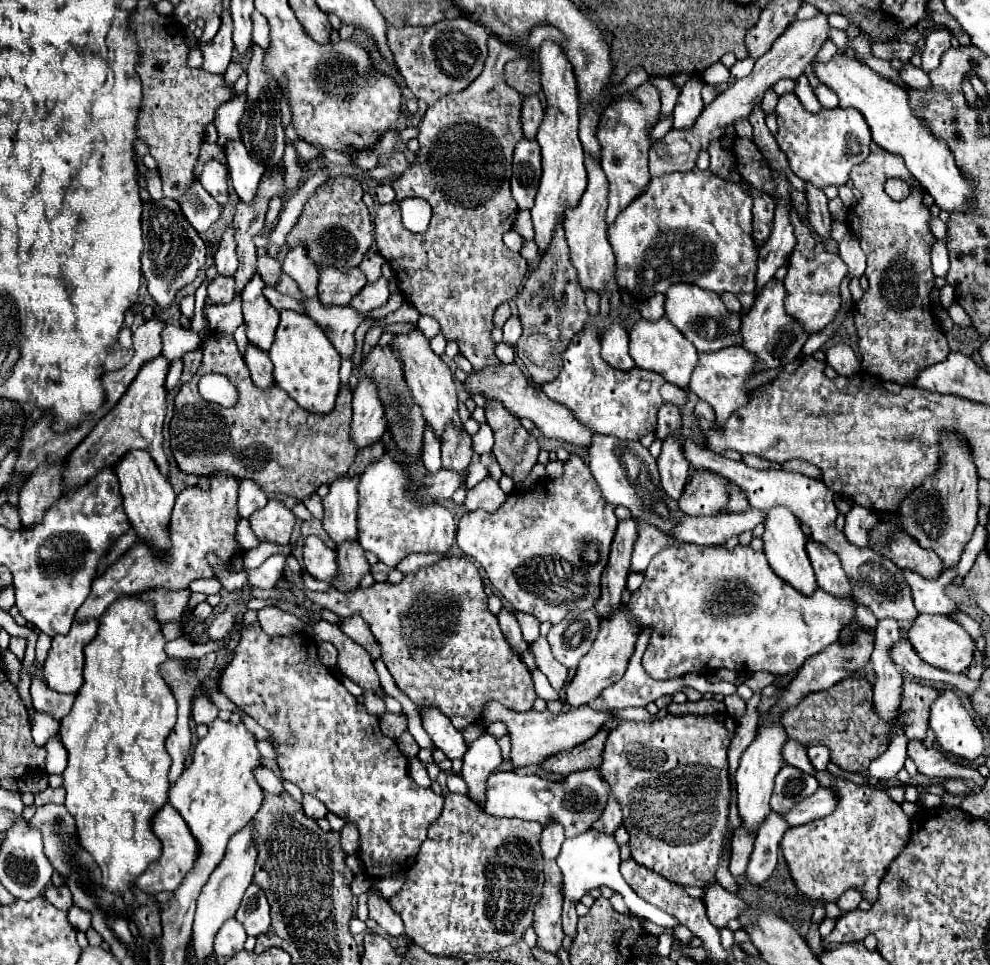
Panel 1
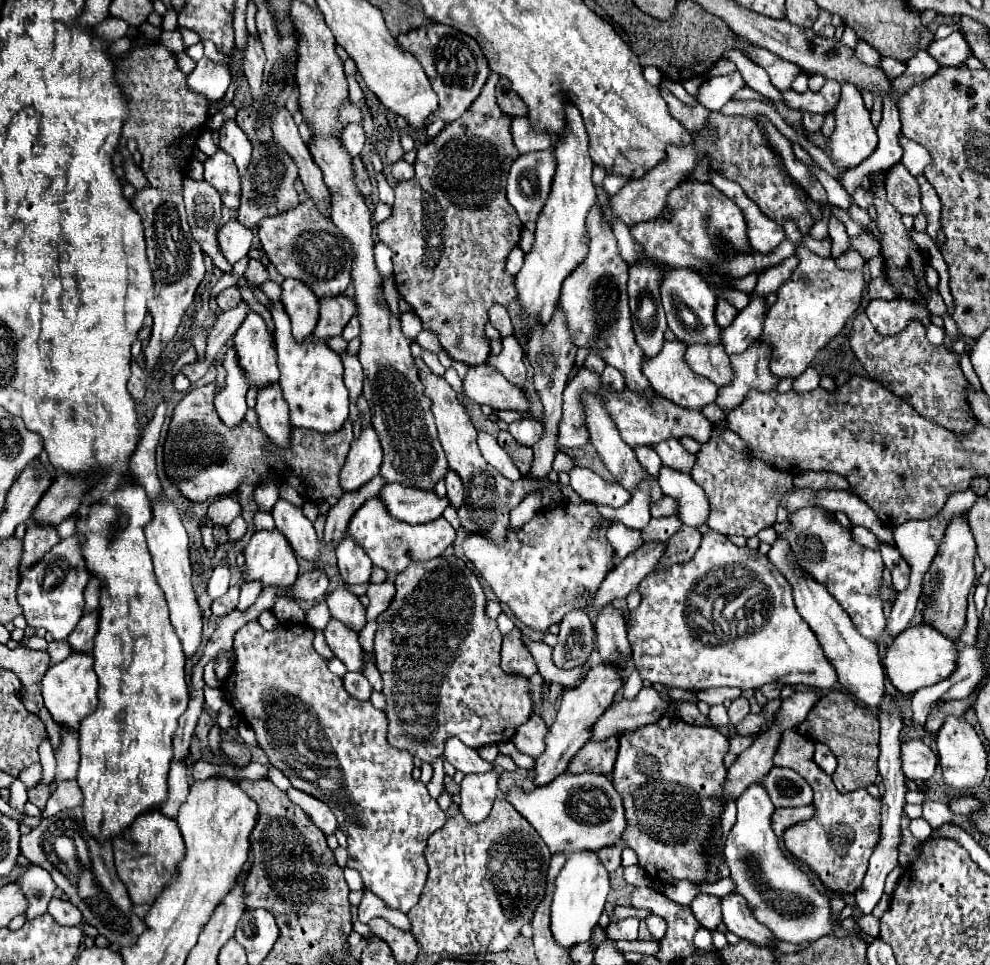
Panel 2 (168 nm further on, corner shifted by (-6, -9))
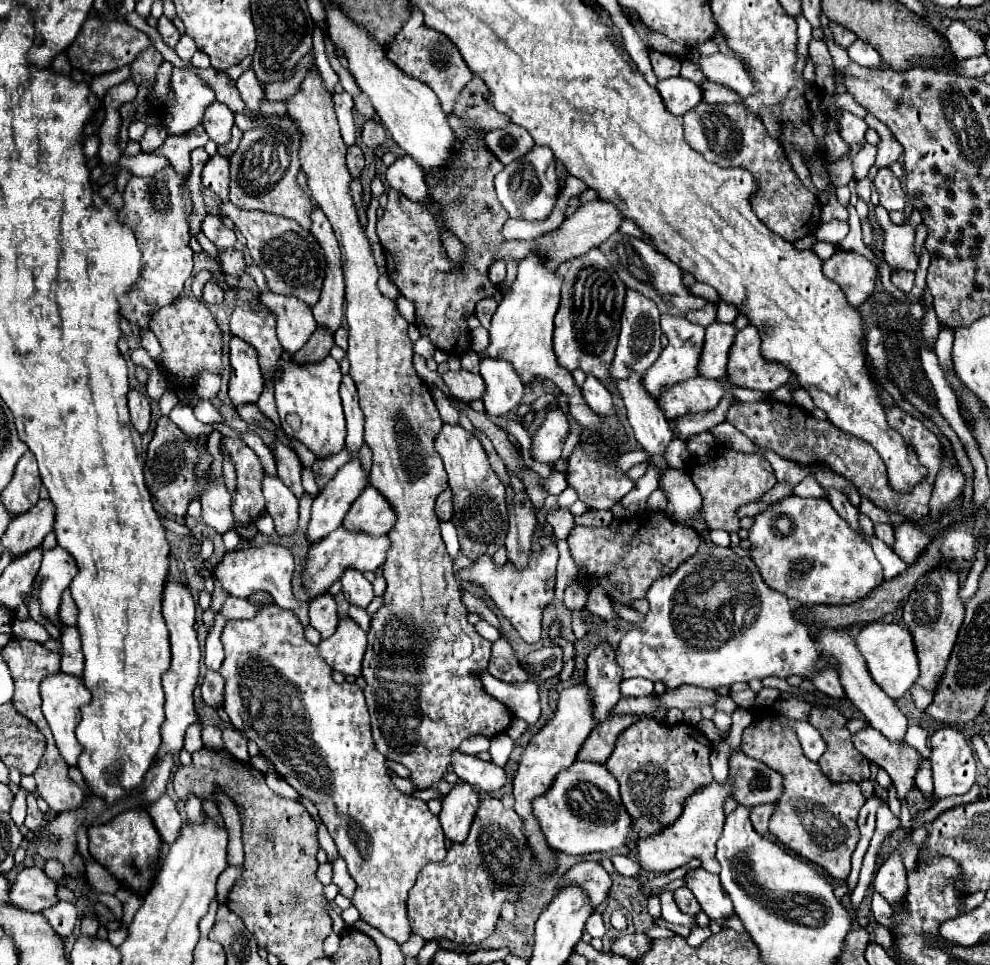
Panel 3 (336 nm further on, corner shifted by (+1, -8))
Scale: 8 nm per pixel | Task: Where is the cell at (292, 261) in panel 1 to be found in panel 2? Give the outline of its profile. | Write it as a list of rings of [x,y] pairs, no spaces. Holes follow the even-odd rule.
[[[293,278],[285,280],[281,288],[281,302],[291,318],[291,332],[297,342],[303,342],[307,336],[313,334],[317,326],[319,298],[307,286],[303,286],[303,282]]]

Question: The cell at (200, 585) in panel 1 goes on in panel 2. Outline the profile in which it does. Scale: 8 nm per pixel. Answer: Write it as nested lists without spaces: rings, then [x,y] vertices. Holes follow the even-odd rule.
[[[225,554],[209,576],[207,592],[211,598],[221,598],[227,592],[227,588],[229,588],[229,568],[227,568],[227,554]]]

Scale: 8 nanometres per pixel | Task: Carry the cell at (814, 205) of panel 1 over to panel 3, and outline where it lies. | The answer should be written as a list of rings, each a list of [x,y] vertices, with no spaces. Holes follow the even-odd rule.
[[[704,81],[704,83],[700,83],[700,87],[702,87],[702,99],[710,105],[714,105],[714,103],[726,103],[726,105],[740,103],[740,105],[744,105],[744,99],[738,93],[734,93],[732,89],[726,89],[718,83]]]

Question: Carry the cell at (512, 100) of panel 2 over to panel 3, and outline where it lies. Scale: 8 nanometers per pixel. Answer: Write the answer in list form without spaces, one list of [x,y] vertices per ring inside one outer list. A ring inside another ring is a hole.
[[[474,77],[464,87],[464,93],[460,95],[460,101],[454,109],[454,115],[466,121],[476,121],[484,131],[500,129],[510,123],[508,115],[496,111],[492,103],[492,91],[486,87],[486,83],[480,77]]]

